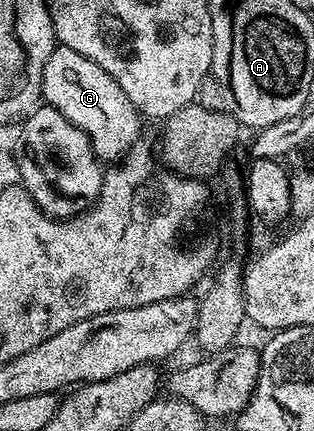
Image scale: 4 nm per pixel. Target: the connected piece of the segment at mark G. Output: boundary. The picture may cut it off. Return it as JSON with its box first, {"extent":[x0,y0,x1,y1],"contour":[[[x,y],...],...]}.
{"extent":[41,45,140,162],"contour":[[[66,45],[55,47],[52,55],[48,55],[48,63],[44,63],[41,100],[60,111],[68,123],[74,123],[80,131],[84,131],[99,162],[117,162],[139,140],[140,114],[120,83],[116,83],[104,67],[92,63],[92,59],[84,59],[80,51],[72,51]]]}

